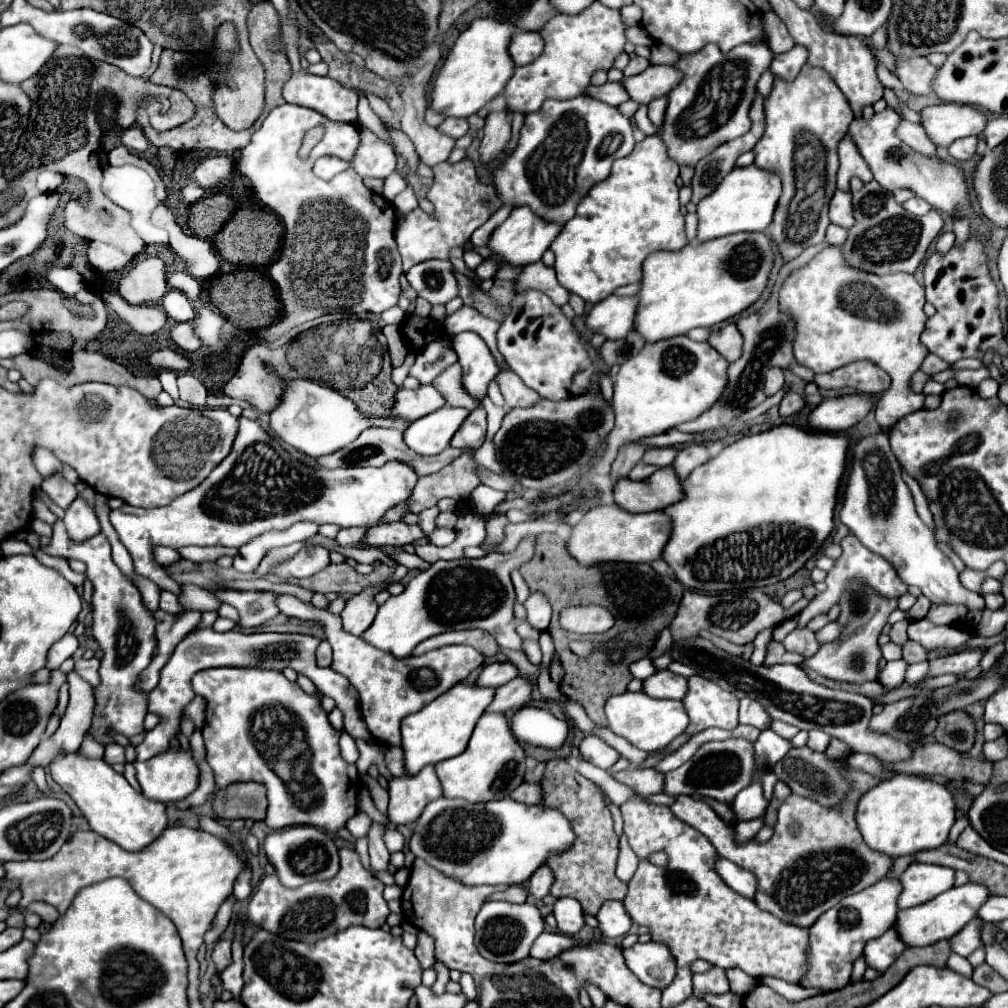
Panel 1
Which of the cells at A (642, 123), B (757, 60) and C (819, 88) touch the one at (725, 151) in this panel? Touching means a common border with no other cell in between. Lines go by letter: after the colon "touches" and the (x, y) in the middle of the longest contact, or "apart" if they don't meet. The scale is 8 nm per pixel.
A: apart
B: touches (734, 138)
C: touches (764, 124)

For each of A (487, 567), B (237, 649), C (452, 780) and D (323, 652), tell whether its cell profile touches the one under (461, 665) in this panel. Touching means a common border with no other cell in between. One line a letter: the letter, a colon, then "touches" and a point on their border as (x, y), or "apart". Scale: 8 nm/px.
A: touches (383, 650)
B: touches (358, 697)
C: apart
D: touches (331, 648)

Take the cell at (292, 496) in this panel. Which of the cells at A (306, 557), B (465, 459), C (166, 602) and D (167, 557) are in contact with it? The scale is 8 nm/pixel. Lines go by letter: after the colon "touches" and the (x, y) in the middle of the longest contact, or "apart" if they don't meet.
A: apart
B: touches (413, 488)
C: touches (169, 590)
D: touches (153, 555)

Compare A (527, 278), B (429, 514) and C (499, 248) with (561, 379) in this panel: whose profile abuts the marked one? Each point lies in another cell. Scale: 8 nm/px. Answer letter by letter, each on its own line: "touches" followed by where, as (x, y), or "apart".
A: touches (542, 293)
B: apart
C: apart

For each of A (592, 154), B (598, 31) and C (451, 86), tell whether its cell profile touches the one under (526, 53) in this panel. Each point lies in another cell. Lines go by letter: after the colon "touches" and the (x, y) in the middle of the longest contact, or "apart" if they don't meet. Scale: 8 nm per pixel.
A: apart
B: touches (538, 56)
C: touches (508, 52)

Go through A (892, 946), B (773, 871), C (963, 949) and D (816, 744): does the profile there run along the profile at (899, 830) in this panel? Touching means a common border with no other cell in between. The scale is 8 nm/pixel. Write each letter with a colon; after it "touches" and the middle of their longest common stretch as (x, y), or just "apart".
A: apart
B: touches (859, 830)
C: apart
D: apart

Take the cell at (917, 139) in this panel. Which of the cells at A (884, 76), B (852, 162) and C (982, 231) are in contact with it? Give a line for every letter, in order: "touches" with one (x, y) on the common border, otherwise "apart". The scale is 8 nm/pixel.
A: apart
B: apart
C: touches (910, 146)

